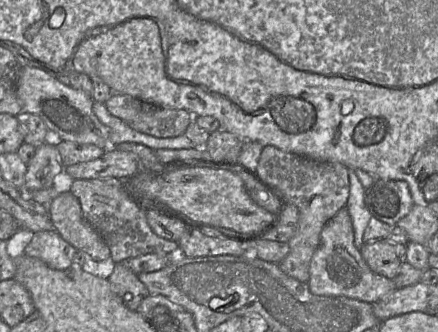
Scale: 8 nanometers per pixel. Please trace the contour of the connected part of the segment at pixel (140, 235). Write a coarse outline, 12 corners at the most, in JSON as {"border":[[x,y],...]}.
{"border":[[120,179],[74,180],[86,222],[108,245],[112,262],[168,256],[146,213]]}

